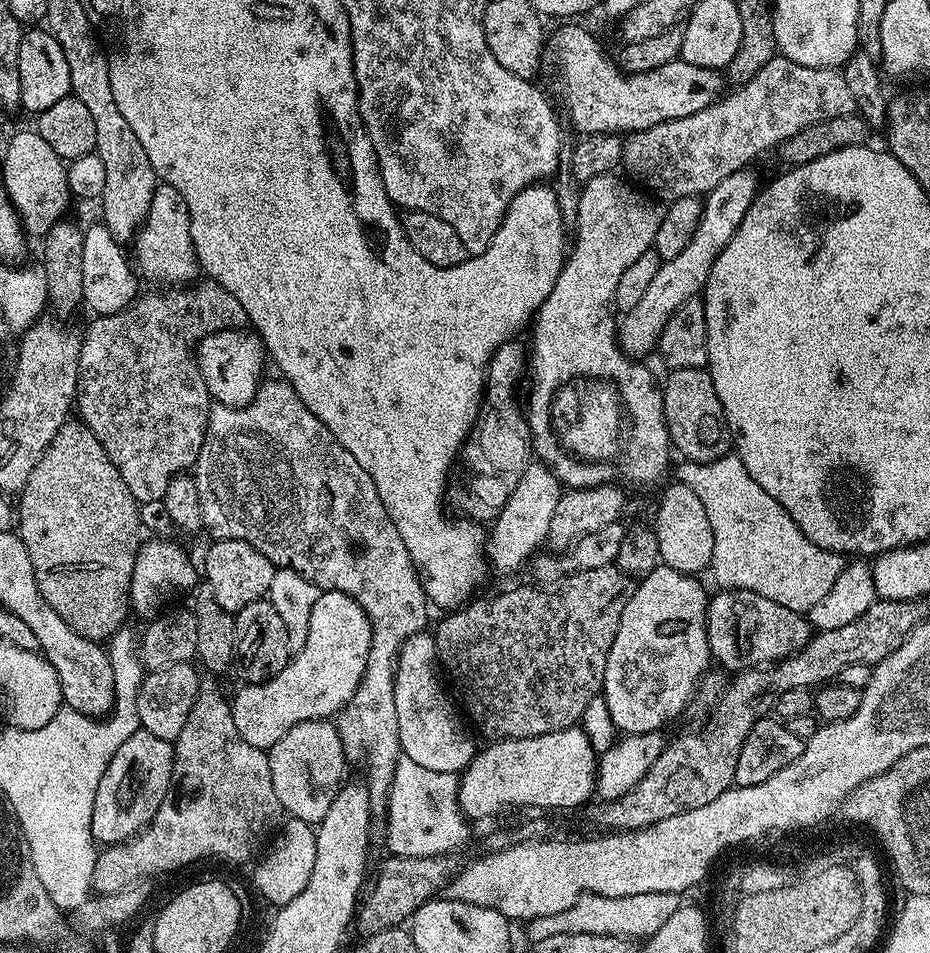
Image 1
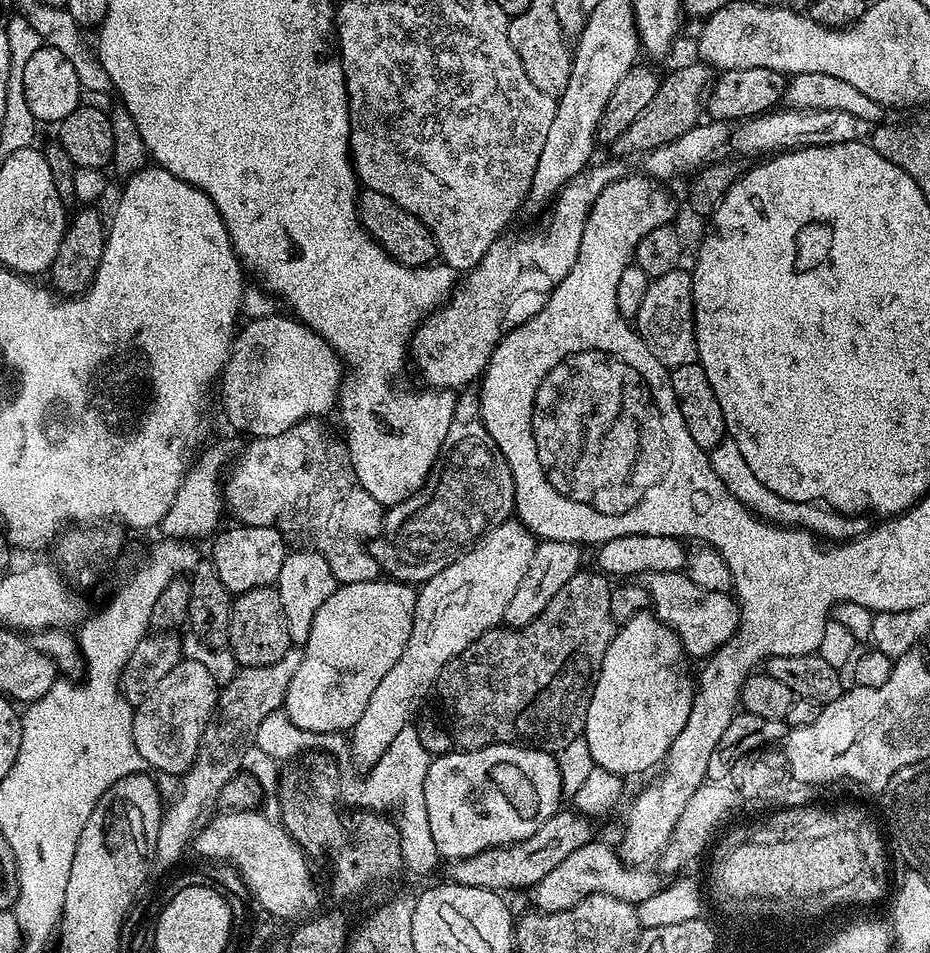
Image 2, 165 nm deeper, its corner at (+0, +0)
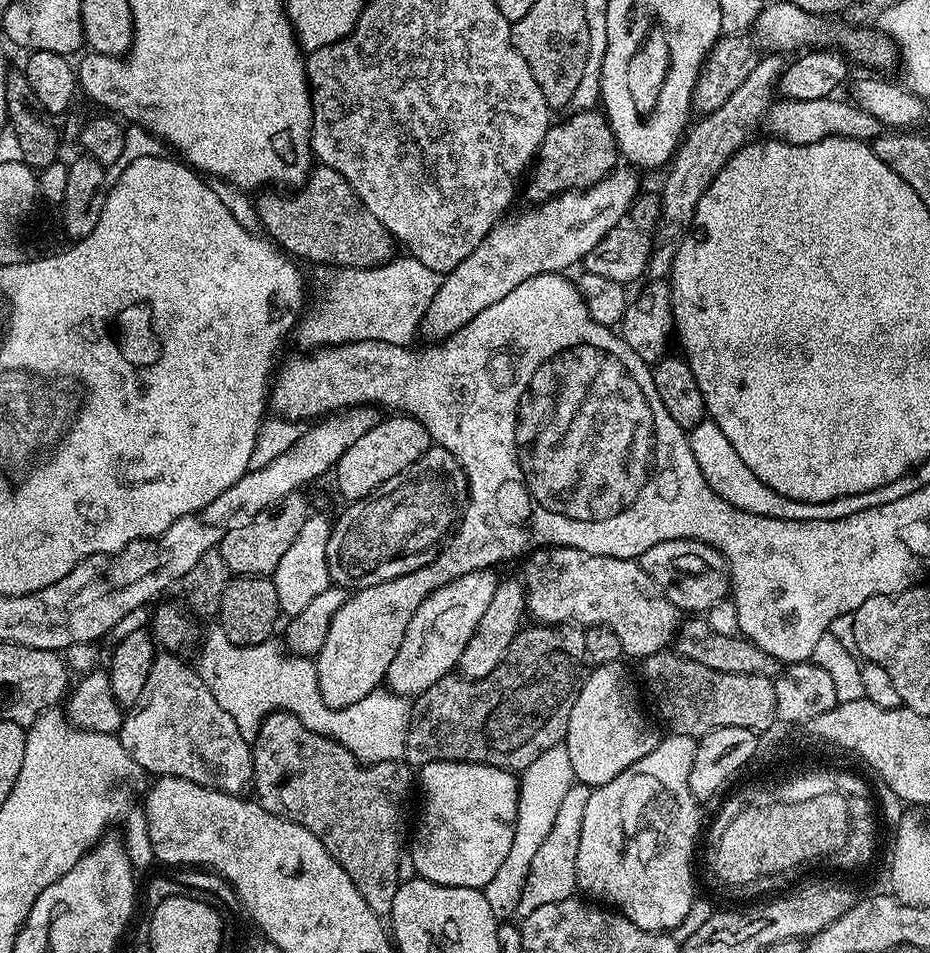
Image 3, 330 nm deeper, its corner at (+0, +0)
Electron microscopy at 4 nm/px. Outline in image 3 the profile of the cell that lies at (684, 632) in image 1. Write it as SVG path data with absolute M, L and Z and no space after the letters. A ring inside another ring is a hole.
M619 663L593 667L584 677L574 710L570 710L564 744L570 750L570 766L574 766L574 774L581 784L595 786L618 778L638 758L646 758L658 742L658 735L636 705L620 667Z

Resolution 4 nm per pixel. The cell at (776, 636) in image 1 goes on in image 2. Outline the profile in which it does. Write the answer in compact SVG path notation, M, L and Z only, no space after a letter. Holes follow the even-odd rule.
M683 571L649 572L642 583L648 591L651 611L676 635L689 657L707 658L736 635L740 606L729 593L702 590Z

